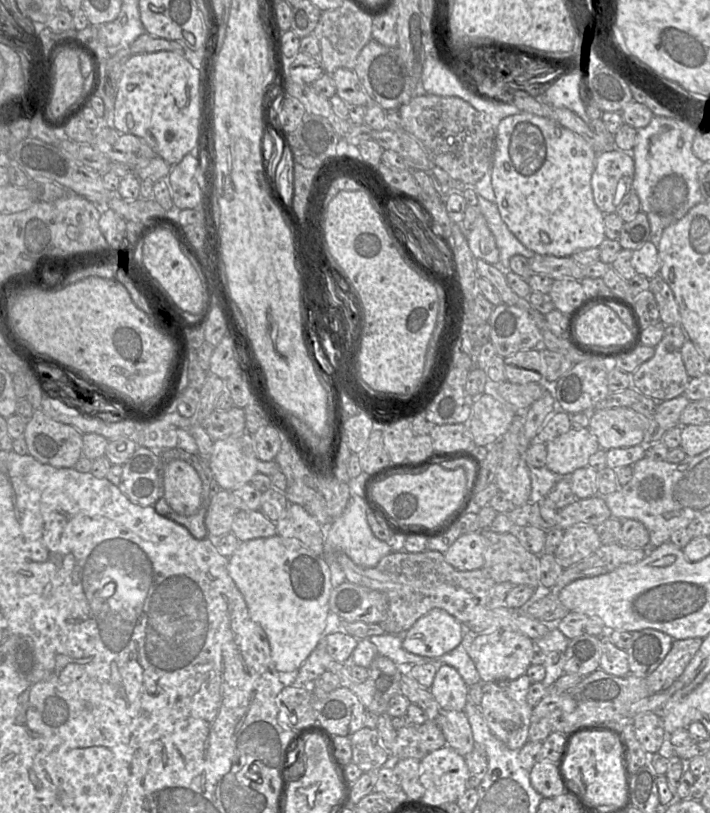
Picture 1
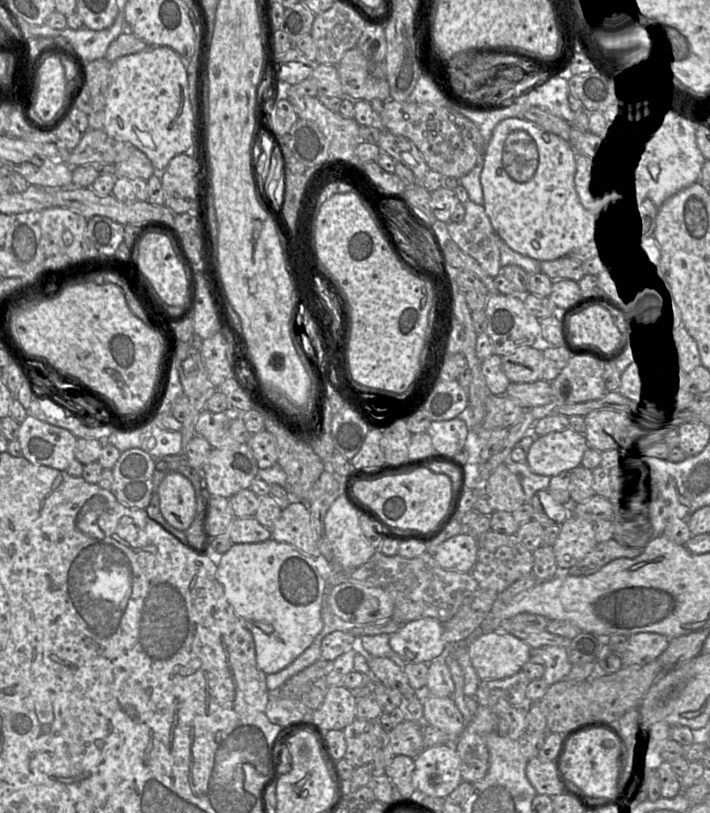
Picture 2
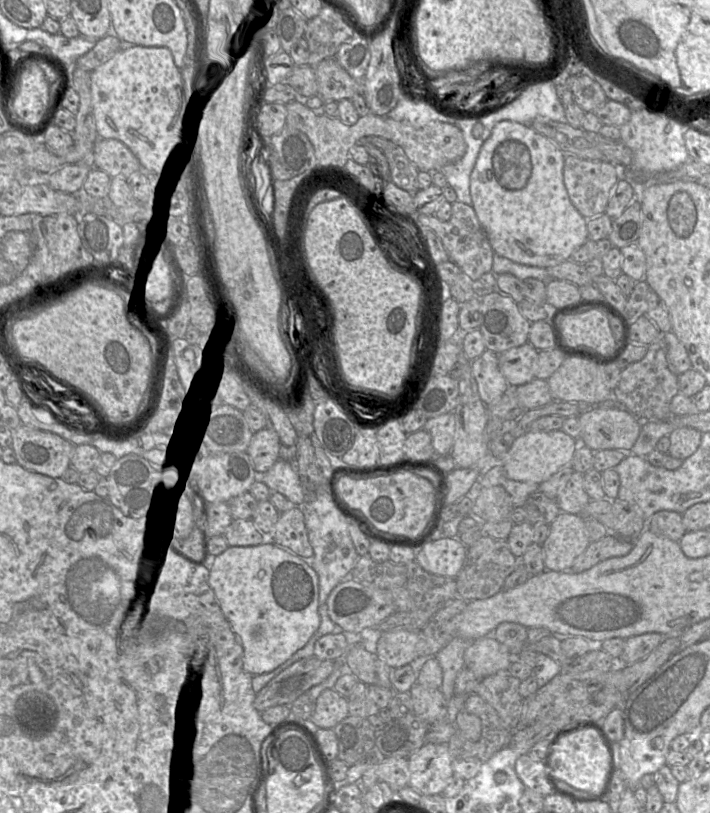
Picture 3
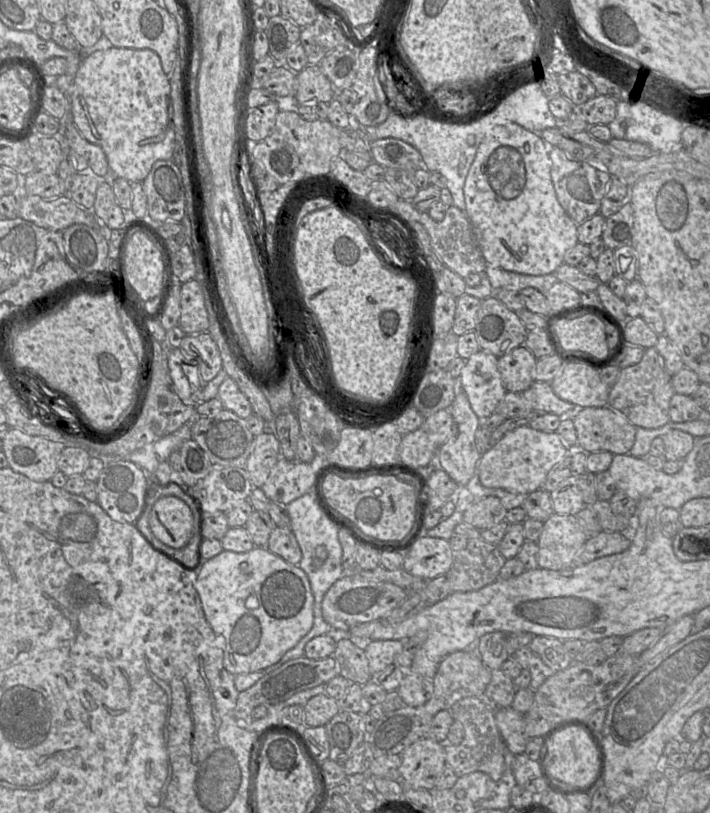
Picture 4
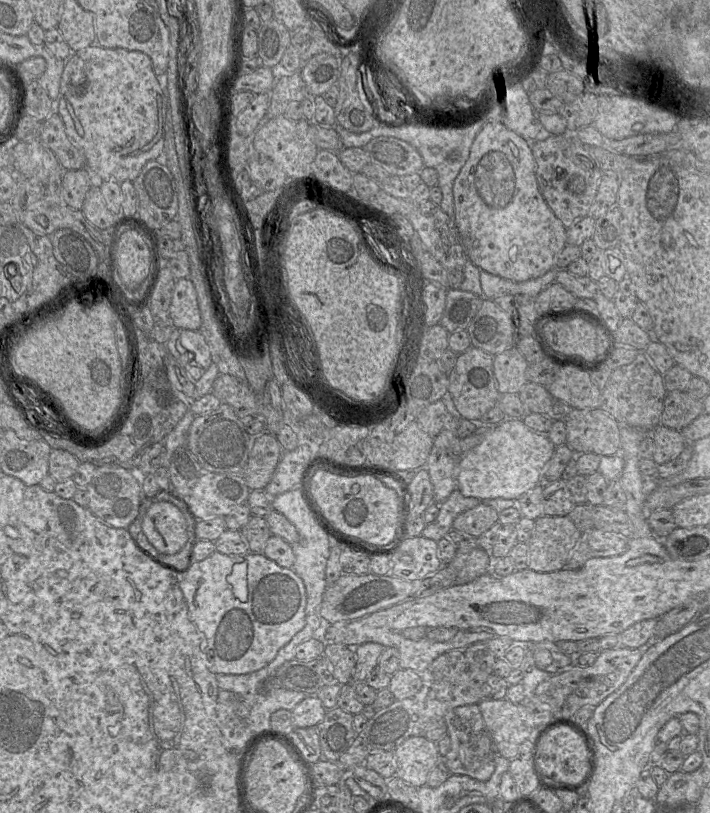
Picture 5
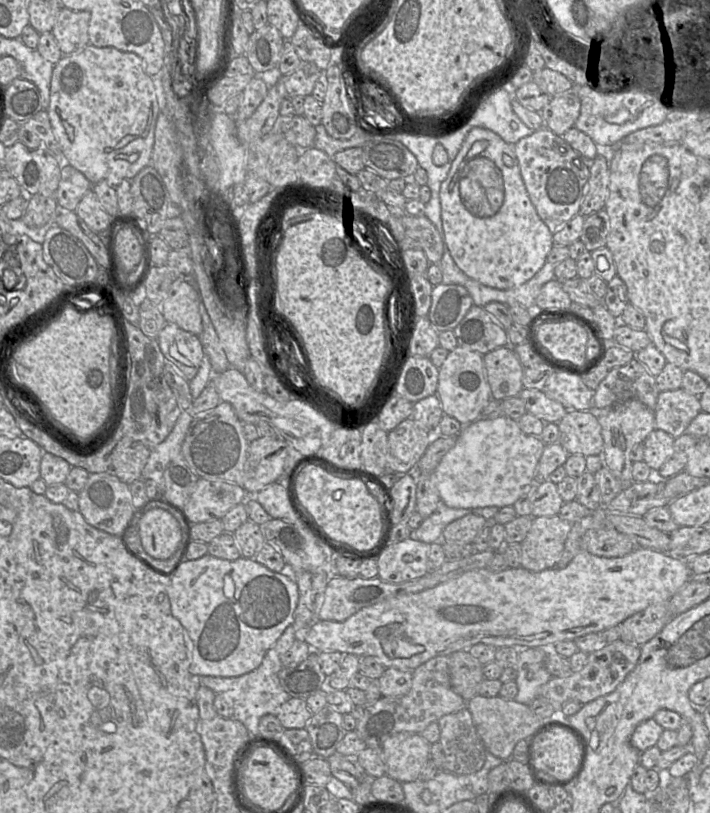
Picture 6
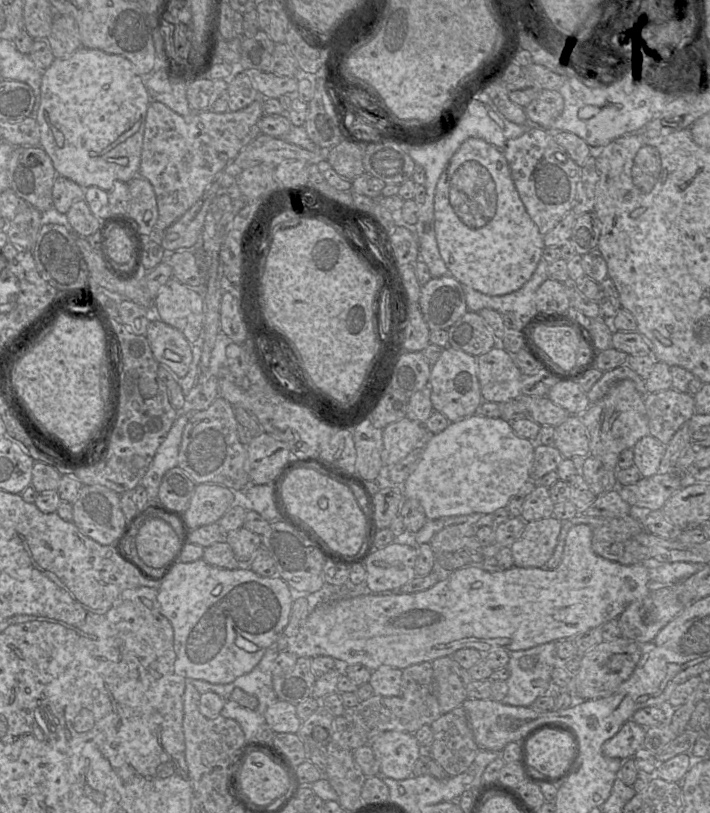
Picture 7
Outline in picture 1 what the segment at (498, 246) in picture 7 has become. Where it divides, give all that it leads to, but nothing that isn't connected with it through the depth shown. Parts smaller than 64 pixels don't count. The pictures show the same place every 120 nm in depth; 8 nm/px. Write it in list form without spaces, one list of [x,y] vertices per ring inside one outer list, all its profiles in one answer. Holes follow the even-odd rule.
[[[520,112],[500,121],[490,168],[495,204],[508,229],[527,249],[535,254],[567,257],[601,245],[606,238],[604,213],[595,204],[591,188],[596,156],[581,136],[553,119]]]

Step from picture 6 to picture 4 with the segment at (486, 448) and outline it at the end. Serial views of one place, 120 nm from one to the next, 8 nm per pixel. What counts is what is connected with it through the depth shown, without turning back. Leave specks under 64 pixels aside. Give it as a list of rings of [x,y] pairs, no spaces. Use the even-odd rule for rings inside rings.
[[[528,425],[505,434],[492,448],[483,453],[476,474],[486,488],[530,494],[542,487],[550,471],[569,453],[569,448],[556,432],[543,432]]]

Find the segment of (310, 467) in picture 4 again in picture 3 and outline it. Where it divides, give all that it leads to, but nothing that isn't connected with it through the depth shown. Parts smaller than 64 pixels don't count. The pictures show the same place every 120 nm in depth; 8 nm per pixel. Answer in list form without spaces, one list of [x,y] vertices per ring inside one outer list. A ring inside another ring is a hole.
[[[277,460],[266,472],[256,472],[256,481],[262,482],[271,490],[284,495],[295,505],[306,502],[307,496],[293,463]]]

